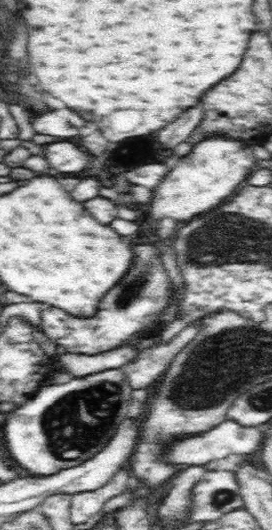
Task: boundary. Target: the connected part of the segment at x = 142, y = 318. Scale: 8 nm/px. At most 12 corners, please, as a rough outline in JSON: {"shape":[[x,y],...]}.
{"shape":[[157,246],[137,264],[89,320],[57,308],[40,329],[69,352],[103,352],[152,320],[170,285]]}

